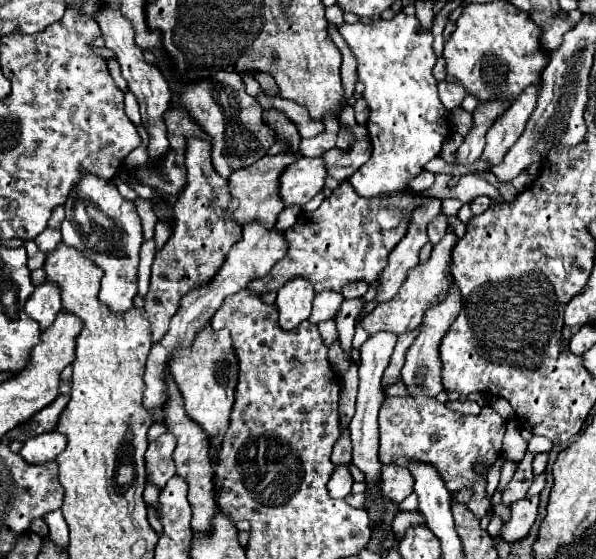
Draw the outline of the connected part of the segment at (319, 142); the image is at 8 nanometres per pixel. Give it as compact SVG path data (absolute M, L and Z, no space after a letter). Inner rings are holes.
M325 114L323 118L325 130L313 138L303 138L299 145L299 151L306 157L320 157L325 151L336 146L339 132L339 120L331 114Z

